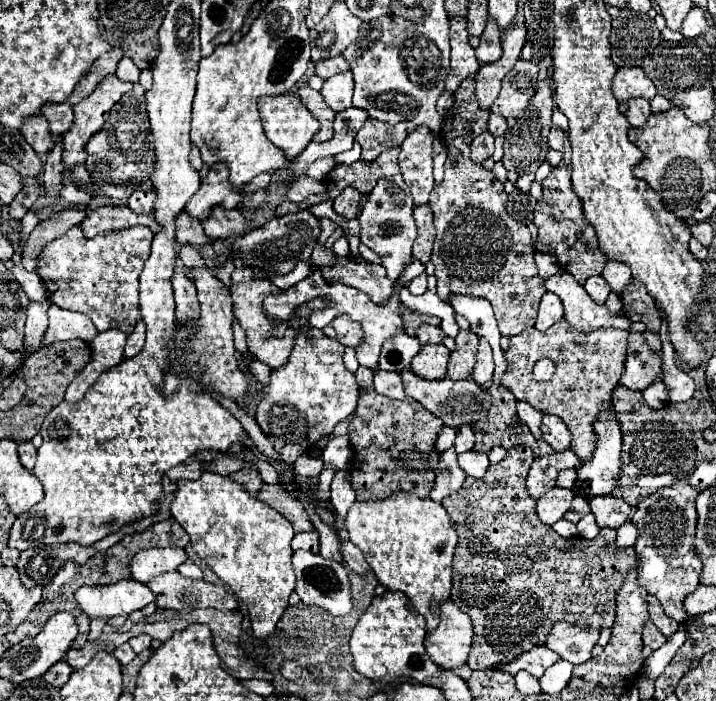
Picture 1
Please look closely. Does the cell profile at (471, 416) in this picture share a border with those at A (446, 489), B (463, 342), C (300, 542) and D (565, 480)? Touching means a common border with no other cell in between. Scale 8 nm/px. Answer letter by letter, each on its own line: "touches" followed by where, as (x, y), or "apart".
A: apart
B: touches (456, 379)
C: apart
D: apart

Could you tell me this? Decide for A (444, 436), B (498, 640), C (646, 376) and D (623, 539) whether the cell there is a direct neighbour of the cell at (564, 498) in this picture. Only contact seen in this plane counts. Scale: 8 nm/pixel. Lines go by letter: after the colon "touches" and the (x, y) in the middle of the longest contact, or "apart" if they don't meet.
A: apart
B: touches (539, 516)
C: apart
D: apart

